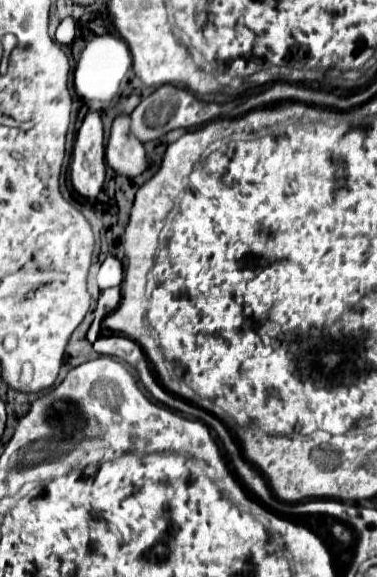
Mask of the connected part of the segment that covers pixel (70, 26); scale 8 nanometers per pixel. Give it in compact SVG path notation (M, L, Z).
M65 17L59 27L57 27L57 33L55 33L55 39L63 45L71 45L75 37L75 19L73 17Z

